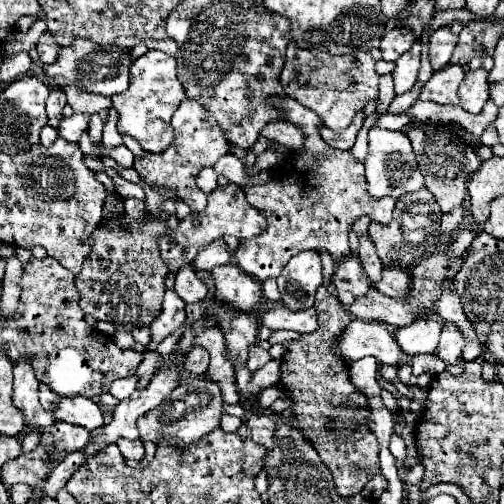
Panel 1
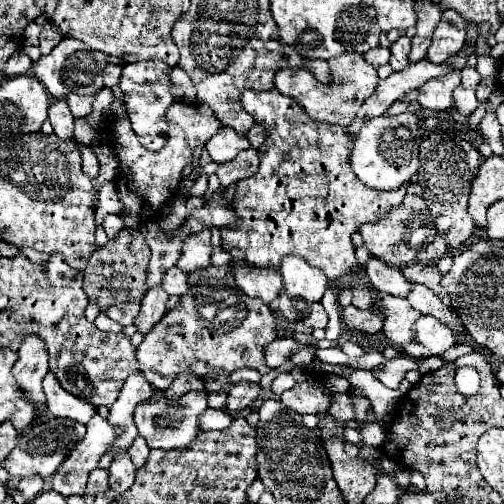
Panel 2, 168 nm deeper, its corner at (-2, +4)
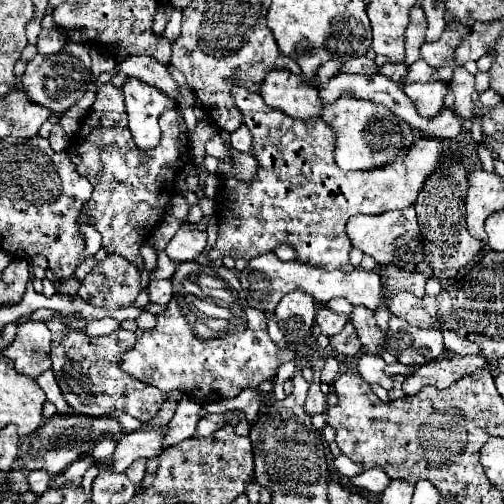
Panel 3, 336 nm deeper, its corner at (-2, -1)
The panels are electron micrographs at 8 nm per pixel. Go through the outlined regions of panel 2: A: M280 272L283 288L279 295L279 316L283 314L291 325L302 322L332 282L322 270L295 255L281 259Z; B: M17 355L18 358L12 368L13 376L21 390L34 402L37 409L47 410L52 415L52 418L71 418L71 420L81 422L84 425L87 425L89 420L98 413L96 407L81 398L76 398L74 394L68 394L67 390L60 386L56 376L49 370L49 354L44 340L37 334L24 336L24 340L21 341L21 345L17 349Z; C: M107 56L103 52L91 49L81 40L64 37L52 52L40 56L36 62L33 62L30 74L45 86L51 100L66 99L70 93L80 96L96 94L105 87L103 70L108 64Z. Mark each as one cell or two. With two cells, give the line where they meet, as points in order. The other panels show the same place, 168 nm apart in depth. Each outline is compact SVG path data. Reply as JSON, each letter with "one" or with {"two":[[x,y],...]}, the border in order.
{"A":"one","B":{"two":[[49,372],[41,381],[45,409]]},"C":"one"}

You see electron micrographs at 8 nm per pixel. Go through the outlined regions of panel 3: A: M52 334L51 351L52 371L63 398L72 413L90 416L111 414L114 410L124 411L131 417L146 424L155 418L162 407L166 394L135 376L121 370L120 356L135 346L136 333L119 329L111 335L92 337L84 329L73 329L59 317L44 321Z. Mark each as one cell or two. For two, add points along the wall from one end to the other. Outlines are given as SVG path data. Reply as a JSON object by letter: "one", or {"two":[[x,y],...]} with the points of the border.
{"A":"one"}

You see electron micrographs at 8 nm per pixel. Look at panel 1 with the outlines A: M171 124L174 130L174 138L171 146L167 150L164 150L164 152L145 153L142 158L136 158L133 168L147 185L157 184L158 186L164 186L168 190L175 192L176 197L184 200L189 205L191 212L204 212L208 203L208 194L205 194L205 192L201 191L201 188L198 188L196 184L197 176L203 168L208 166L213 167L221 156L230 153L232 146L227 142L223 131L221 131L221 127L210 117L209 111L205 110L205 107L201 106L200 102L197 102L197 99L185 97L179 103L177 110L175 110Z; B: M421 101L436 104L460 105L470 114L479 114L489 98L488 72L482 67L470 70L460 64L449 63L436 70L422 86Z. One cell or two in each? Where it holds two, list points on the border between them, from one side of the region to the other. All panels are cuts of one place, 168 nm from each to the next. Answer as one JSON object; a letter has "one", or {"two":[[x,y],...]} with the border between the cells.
{"A":"one","B":{"two":[[467,68],[457,88],[460,104]]}}

